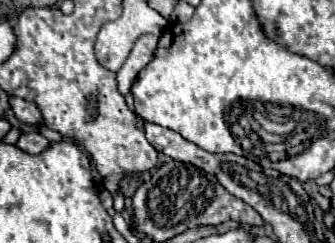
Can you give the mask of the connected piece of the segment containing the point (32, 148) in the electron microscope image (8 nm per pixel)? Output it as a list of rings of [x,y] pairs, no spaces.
[[[34,130],[34,132],[22,134],[16,146],[22,148],[24,152],[28,152],[28,154],[40,154],[40,152],[44,152],[44,150],[50,146],[50,142],[48,142],[42,134],[38,134],[38,132]]]

